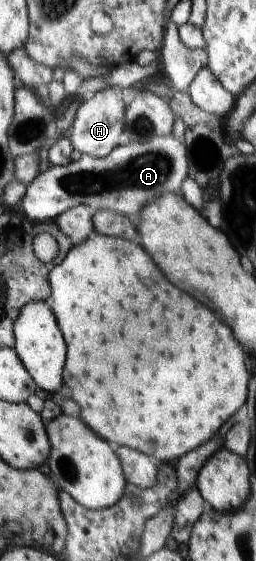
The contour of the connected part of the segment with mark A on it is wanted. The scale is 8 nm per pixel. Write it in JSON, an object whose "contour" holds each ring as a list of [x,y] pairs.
{"contour":[[[174,136],[154,138],[144,143],[124,141],[105,158],[82,154],[76,162],[66,166],[52,165],[40,172],[27,187],[21,199],[21,214],[29,225],[52,221],[76,206],[88,206],[92,212],[104,210],[136,216],[136,224],[144,206],[164,194],[181,194],[182,182],[188,177],[185,144]]]}

